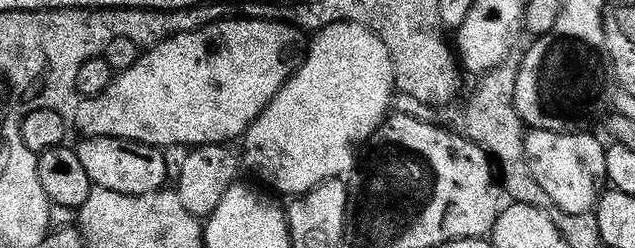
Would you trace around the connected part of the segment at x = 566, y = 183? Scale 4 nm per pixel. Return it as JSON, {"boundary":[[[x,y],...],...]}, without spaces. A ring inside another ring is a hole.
{"boundary":[[[529,129],[523,135],[524,160],[530,176],[538,182],[538,188],[546,192],[549,203],[567,214],[588,214],[596,205],[596,185],[605,177],[605,143],[600,143],[592,132],[568,130]]]}

